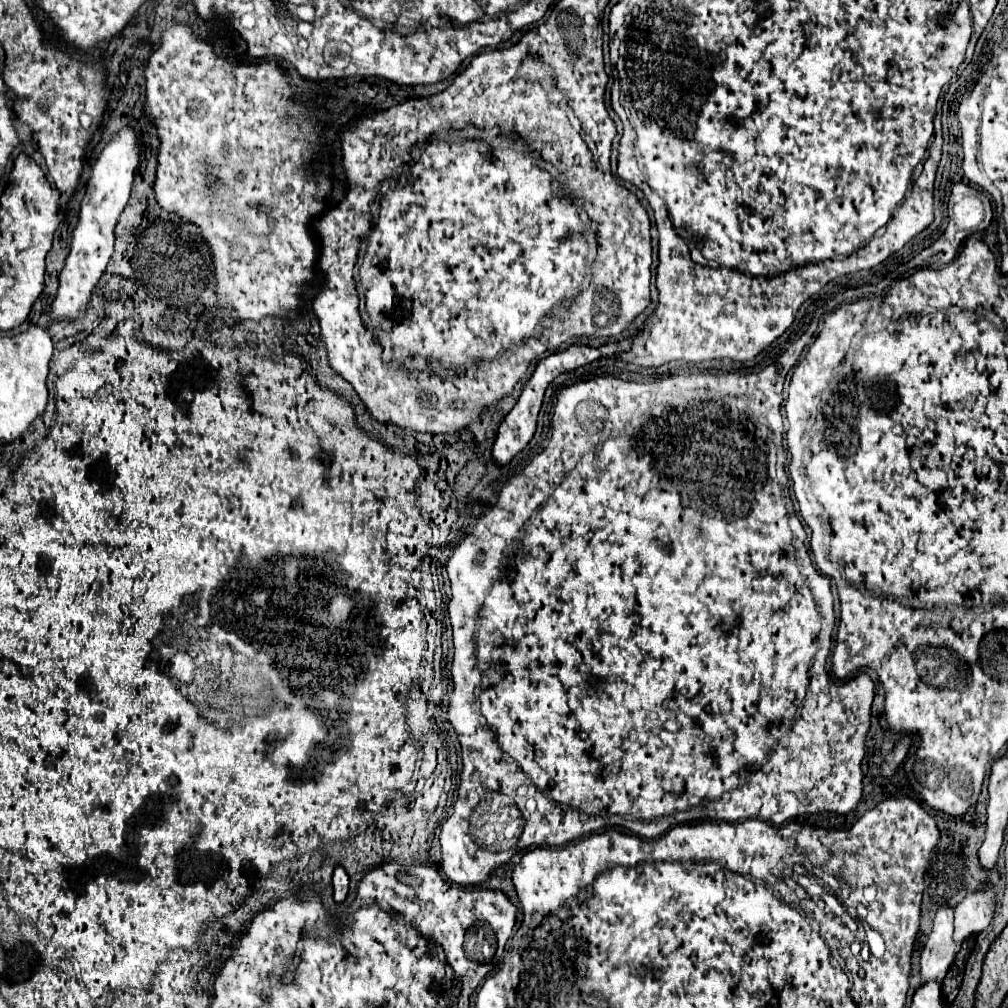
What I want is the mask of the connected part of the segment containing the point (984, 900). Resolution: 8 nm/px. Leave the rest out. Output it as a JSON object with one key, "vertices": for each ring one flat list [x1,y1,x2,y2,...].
{"vertices":[[993,887,969,893,955,907,955,943,965,941,971,933,981,933,993,919,997,895]]}

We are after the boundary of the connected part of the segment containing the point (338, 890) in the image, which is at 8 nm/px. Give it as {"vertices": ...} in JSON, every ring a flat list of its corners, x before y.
{"vertices":[[335,865,333,869,333,889,335,889,335,901,341,903,347,897,349,889,349,877,341,865]]}

